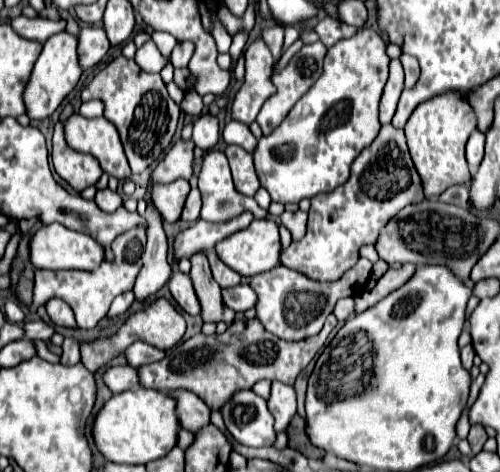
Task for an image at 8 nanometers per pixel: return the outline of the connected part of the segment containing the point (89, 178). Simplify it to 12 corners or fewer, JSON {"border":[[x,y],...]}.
{"border":[[55,124],[51,160],[55,172],[77,192],[103,174],[95,158],[67,144]]}

